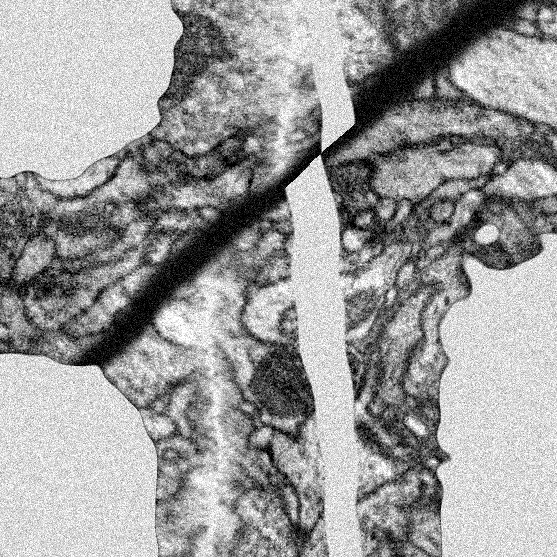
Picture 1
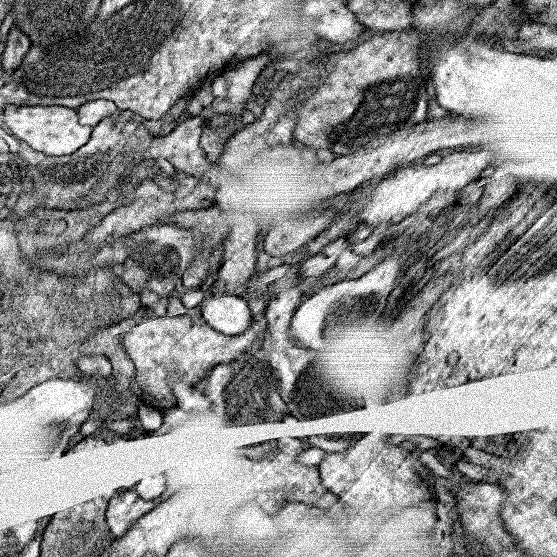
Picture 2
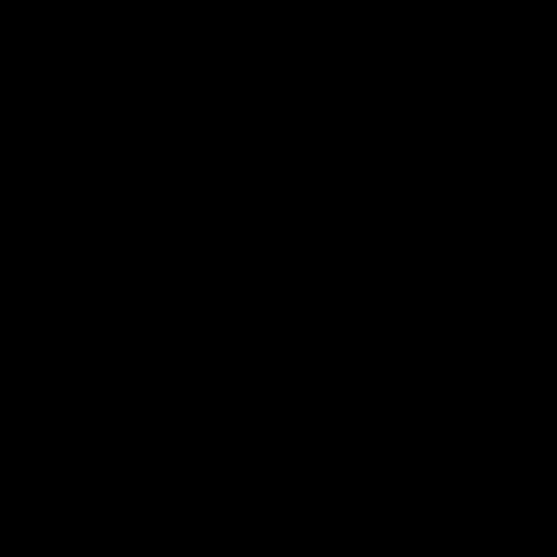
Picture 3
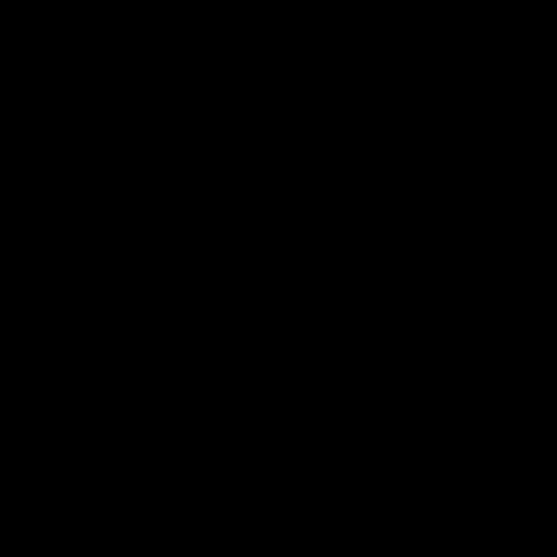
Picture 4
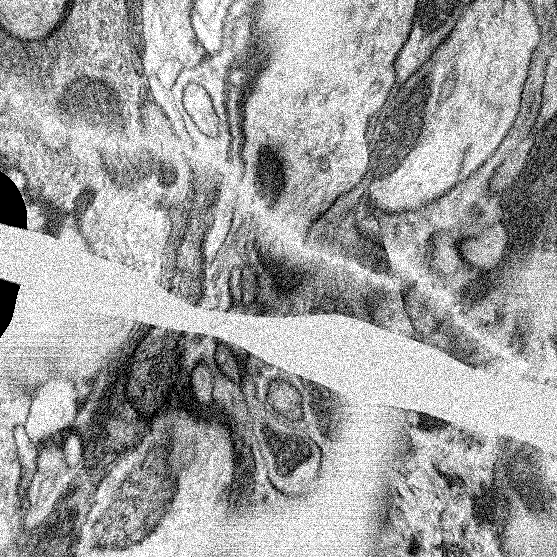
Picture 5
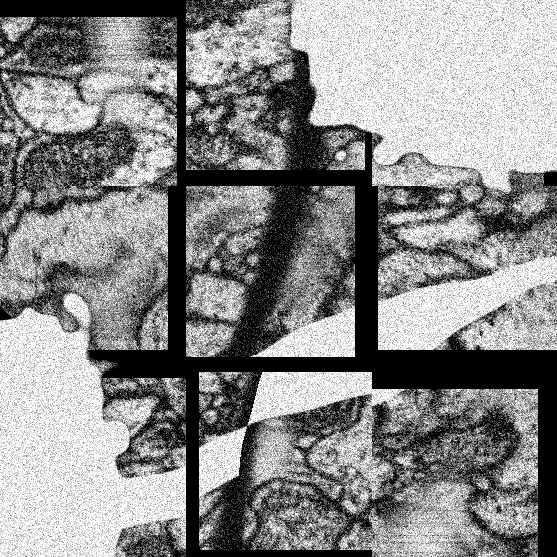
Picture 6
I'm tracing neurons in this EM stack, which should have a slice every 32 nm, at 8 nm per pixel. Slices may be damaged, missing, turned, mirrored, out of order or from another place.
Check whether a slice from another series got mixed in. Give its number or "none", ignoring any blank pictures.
5

